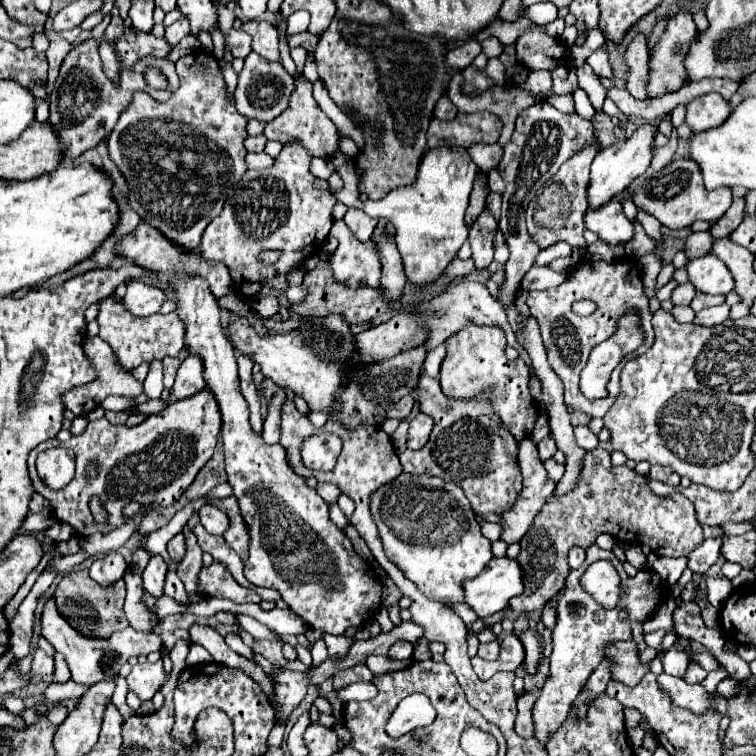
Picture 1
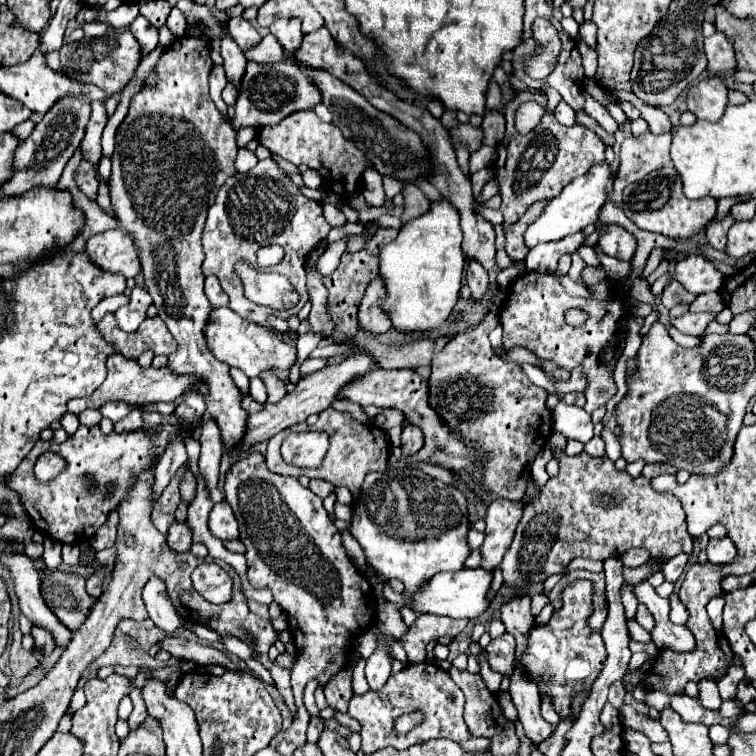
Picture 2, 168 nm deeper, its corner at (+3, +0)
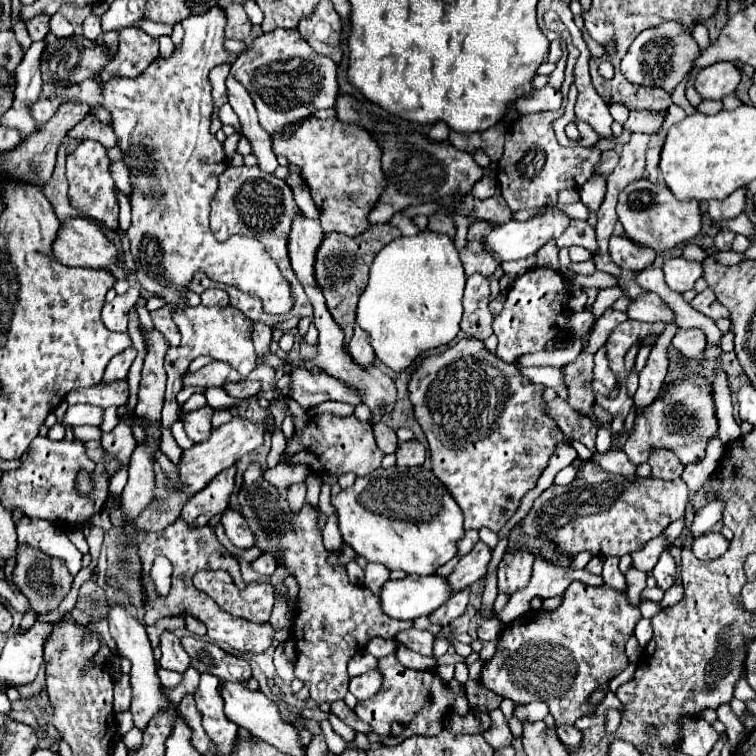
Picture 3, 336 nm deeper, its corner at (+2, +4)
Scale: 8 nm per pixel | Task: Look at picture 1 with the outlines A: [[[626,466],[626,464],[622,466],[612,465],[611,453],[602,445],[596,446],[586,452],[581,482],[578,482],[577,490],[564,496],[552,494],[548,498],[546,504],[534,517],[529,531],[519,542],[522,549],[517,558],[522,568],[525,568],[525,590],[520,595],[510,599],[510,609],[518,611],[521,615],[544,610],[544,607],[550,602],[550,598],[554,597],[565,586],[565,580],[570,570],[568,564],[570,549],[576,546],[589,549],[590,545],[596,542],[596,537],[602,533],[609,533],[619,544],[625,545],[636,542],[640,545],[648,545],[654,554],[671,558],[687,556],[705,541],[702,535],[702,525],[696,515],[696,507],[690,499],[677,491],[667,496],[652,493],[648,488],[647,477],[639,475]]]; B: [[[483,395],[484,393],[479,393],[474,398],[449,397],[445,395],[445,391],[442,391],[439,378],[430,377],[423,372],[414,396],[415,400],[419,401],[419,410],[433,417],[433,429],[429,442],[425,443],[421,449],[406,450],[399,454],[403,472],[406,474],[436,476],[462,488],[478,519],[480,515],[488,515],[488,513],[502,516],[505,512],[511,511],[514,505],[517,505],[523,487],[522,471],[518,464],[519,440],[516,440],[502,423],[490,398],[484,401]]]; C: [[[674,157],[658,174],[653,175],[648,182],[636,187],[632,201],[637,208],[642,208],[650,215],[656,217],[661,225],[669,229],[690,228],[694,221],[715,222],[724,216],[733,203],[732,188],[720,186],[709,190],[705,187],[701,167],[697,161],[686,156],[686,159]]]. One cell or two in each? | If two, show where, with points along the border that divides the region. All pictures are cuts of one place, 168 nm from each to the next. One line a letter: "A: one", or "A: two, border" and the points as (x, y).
A: one
B: one
C: one

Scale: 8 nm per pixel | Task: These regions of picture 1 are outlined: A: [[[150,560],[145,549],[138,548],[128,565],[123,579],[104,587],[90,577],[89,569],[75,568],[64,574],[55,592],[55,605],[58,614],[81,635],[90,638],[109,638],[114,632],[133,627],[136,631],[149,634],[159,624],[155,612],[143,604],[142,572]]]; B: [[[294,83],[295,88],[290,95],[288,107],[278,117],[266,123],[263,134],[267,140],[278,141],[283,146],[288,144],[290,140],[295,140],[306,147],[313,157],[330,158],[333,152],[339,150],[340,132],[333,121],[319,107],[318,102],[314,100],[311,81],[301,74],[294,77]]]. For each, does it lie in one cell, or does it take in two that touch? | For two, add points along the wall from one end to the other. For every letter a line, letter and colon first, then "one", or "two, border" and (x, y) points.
A: two, border (123, 579), (126, 594), (122, 610), (124, 618), (129, 625)
B: one

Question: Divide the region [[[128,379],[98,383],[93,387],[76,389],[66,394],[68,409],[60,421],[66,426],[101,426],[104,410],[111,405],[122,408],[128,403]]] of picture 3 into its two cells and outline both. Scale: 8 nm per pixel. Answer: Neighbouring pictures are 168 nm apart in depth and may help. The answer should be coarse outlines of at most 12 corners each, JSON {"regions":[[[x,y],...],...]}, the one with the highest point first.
{"regions":[[[128,379],[98,383],[66,394],[68,405],[102,409],[128,403]],[[76,403],[60,421],[66,426],[101,426],[104,409]]]}

